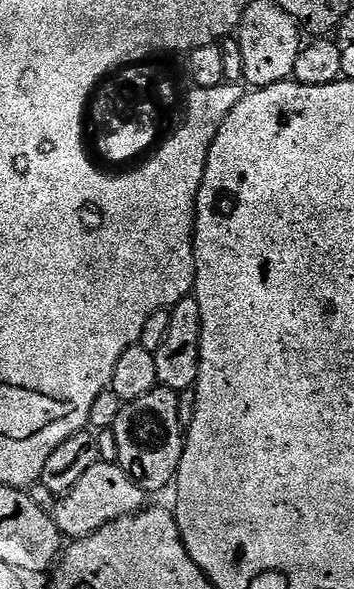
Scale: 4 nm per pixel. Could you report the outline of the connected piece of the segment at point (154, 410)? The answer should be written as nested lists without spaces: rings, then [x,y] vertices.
[[[156,386],[148,393],[138,397],[138,401],[125,403],[118,413],[118,421],[110,428],[118,441],[116,462],[120,468],[134,480],[145,492],[171,488],[180,468],[184,440],[185,424],[178,417],[178,394],[168,387]]]

